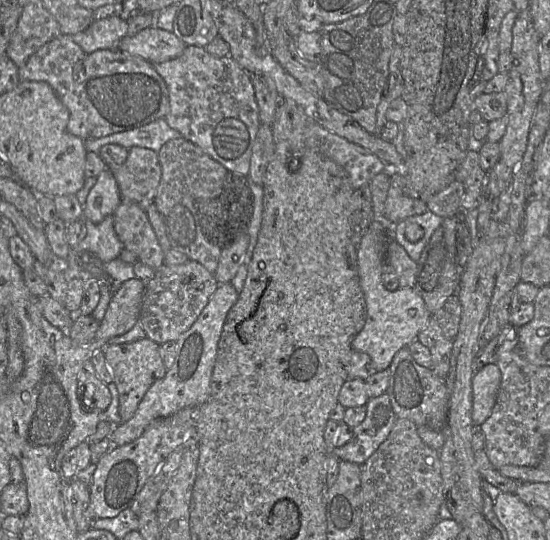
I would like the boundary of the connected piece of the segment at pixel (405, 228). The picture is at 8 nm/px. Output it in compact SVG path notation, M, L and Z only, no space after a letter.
M430 211L389 225L389 237L394 238L414 260L418 261L433 233L442 227L445 218Z

